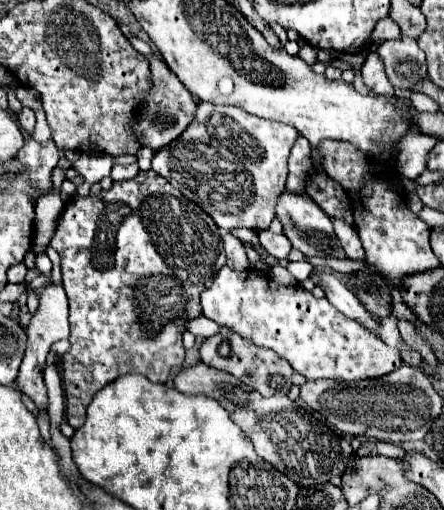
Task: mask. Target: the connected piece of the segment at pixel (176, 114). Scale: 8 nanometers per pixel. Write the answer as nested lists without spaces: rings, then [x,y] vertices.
[[[150,56],[150,72],[152,72],[152,88],[144,94],[142,102],[136,108],[134,122],[132,122],[132,132],[136,134],[138,142],[142,146],[148,146],[150,150],[158,152],[164,146],[168,146],[172,140],[176,140],[192,122],[196,114],[196,102],[194,96],[184,88],[184,84],[170,72],[164,60]]]

